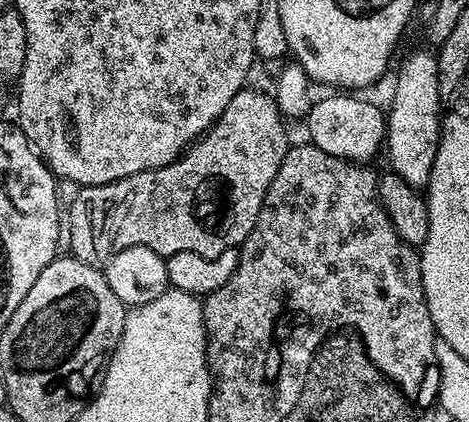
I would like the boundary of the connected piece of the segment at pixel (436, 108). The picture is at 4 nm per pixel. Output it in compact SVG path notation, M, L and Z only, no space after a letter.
M420 48L400 64L396 72L396 85L392 88L392 105L386 108L386 153L391 171L397 172L417 190L427 189L430 170L438 154L440 125L442 123L442 97L438 86L436 52Z

